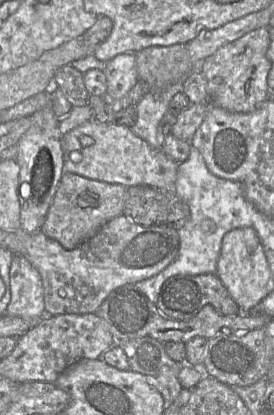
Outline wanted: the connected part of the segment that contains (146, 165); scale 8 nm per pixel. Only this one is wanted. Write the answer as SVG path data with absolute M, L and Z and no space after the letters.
M90 120L63 135L62 148L64 172L126 187L138 185L173 190L178 163L168 157L162 149L151 147L137 136L131 127Z

